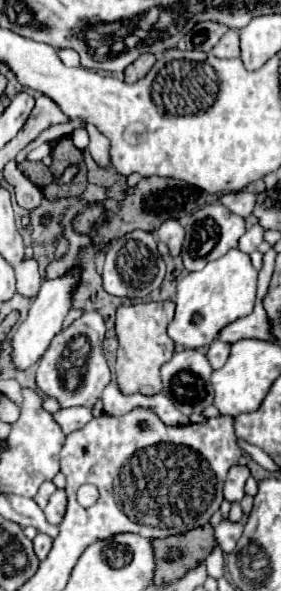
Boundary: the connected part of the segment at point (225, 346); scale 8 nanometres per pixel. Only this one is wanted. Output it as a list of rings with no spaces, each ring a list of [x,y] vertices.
[[[213,341],[209,351],[207,351],[207,361],[213,369],[221,369],[227,359],[229,359],[229,351],[231,351],[231,345],[229,343],[223,343],[223,341]]]

